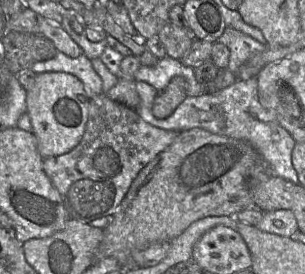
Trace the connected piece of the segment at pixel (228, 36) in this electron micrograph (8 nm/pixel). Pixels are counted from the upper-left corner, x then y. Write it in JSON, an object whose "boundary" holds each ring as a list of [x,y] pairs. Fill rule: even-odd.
{"boundary":[[[226,27],[218,41],[225,44],[230,50],[228,69],[234,74],[253,54],[266,48],[266,45],[232,27]]]}

